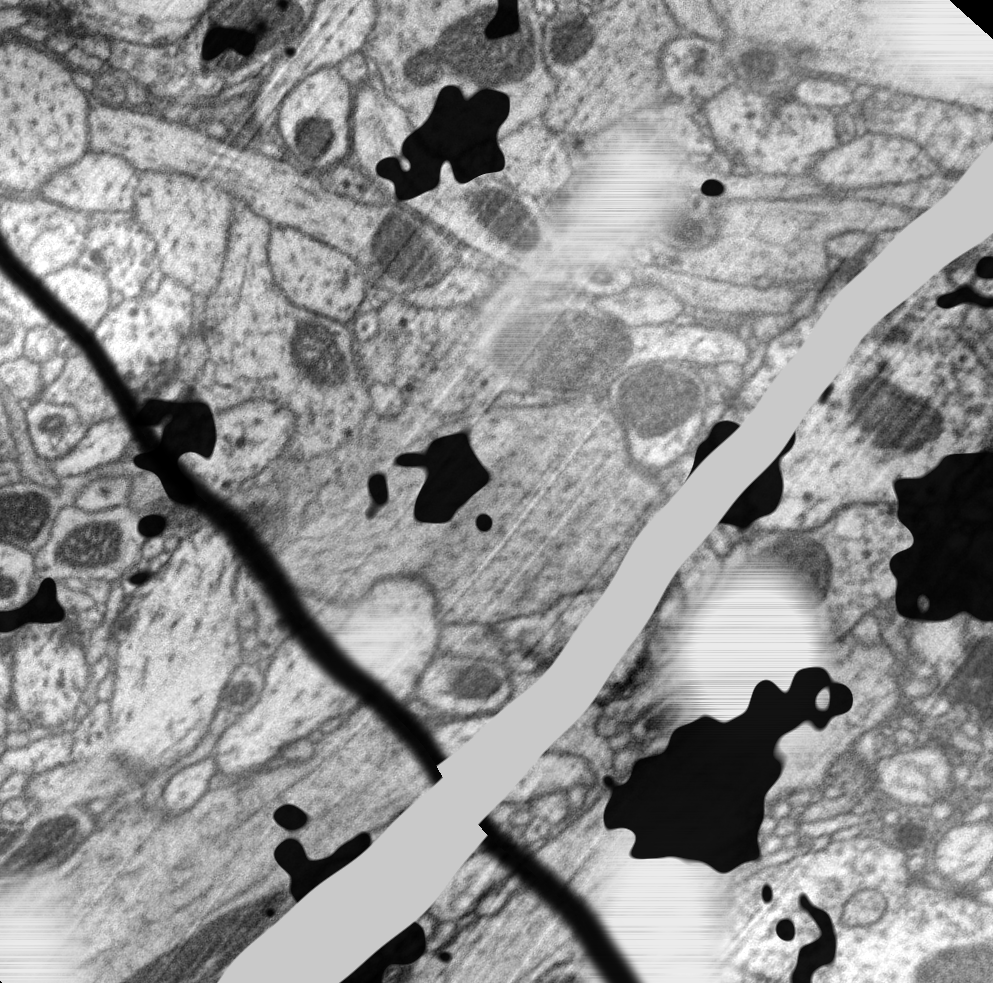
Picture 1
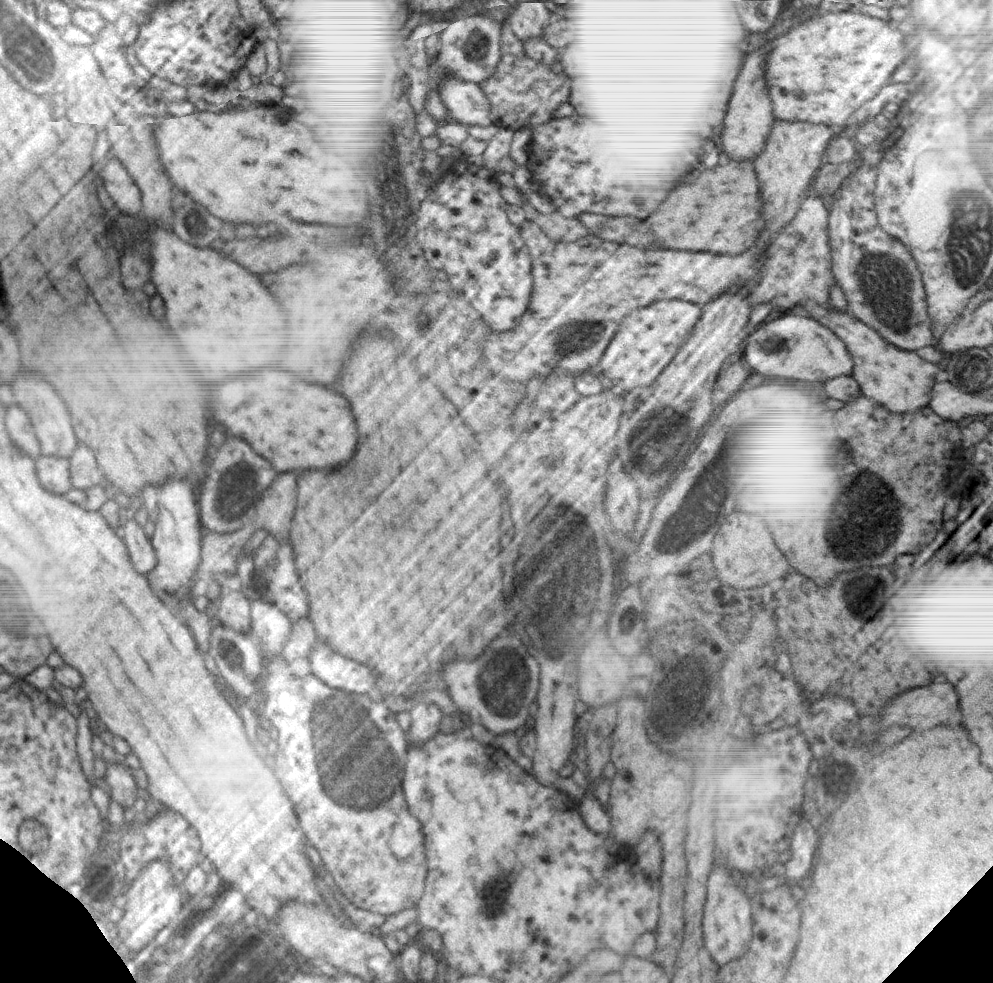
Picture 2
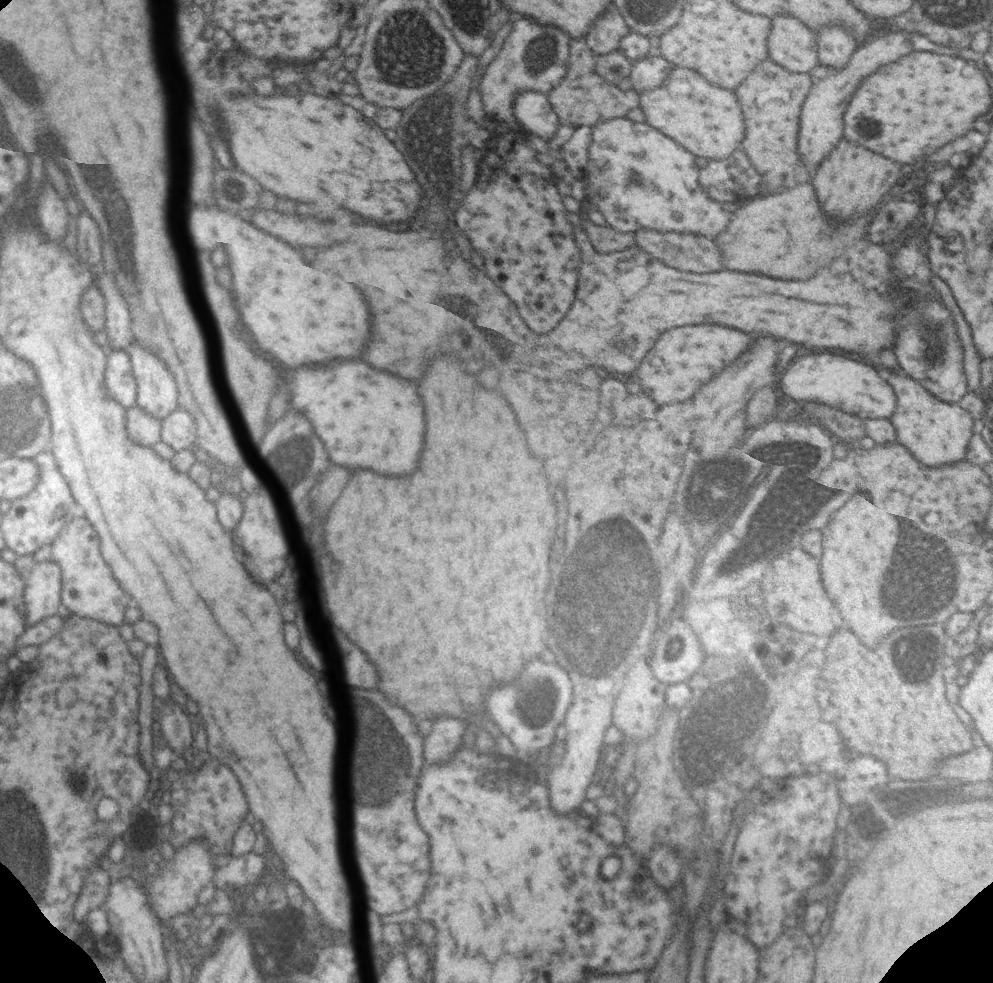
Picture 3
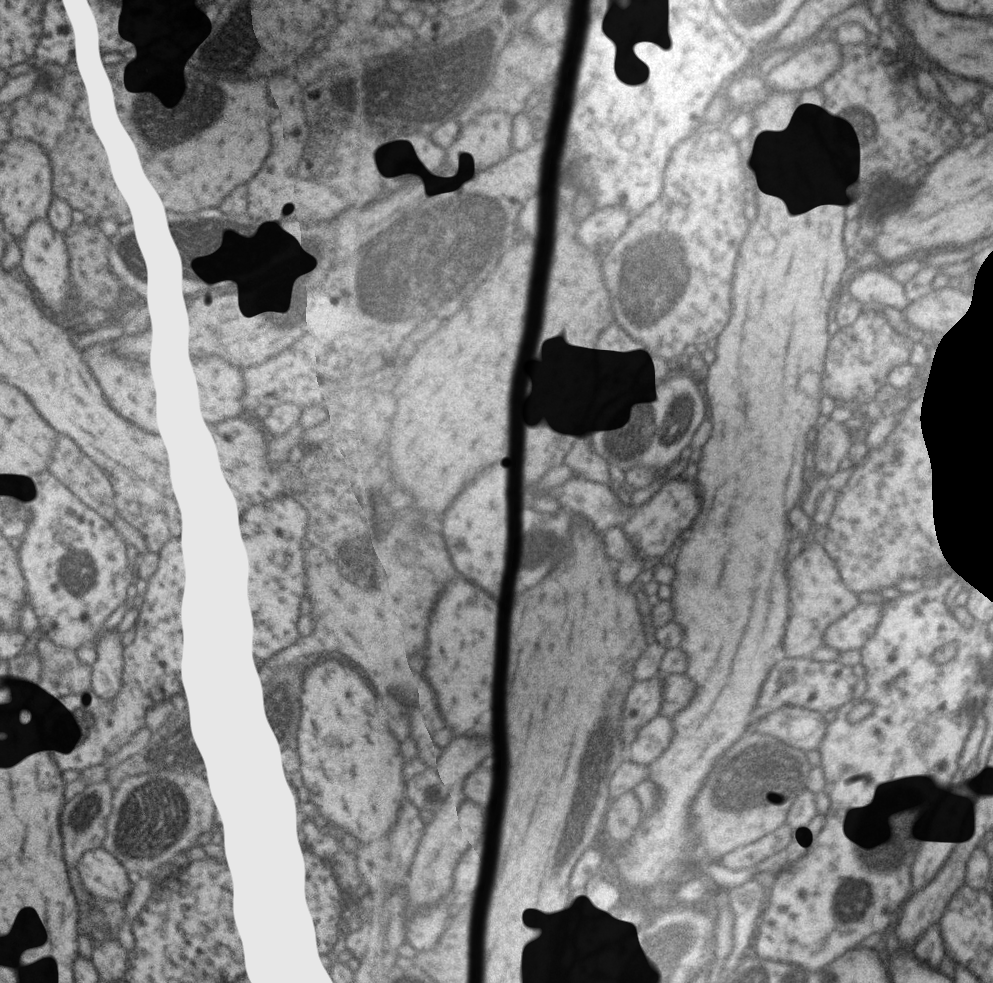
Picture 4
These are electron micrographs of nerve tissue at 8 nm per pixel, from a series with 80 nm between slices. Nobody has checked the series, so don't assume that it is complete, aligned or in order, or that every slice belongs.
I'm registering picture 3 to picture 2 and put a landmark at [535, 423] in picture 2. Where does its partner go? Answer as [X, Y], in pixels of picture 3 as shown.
[601, 440]

